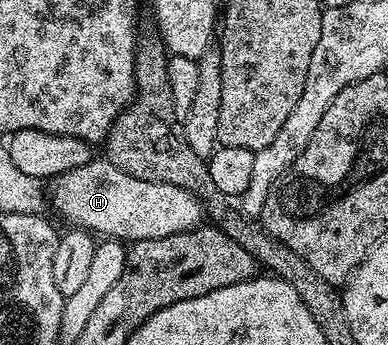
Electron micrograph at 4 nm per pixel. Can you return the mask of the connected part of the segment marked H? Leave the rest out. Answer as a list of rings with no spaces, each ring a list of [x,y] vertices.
[[[93,158],[86,165],[57,177],[52,185],[54,189],[50,194],[48,192],[48,198],[50,196],[55,210],[70,223],[67,225],[77,226],[102,238],[113,238],[123,242],[168,238],[168,234],[180,234],[199,227],[204,220],[201,201],[188,190],[160,182],[142,181],[118,169],[105,158]]]

